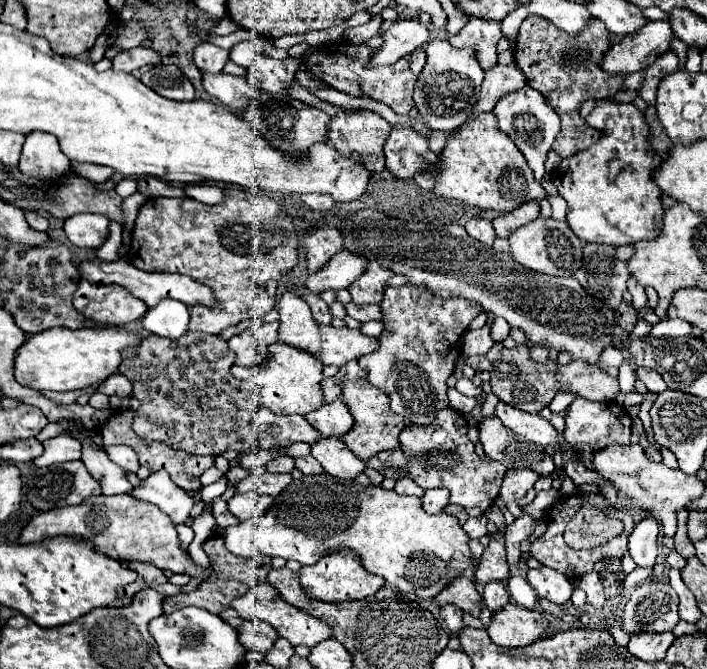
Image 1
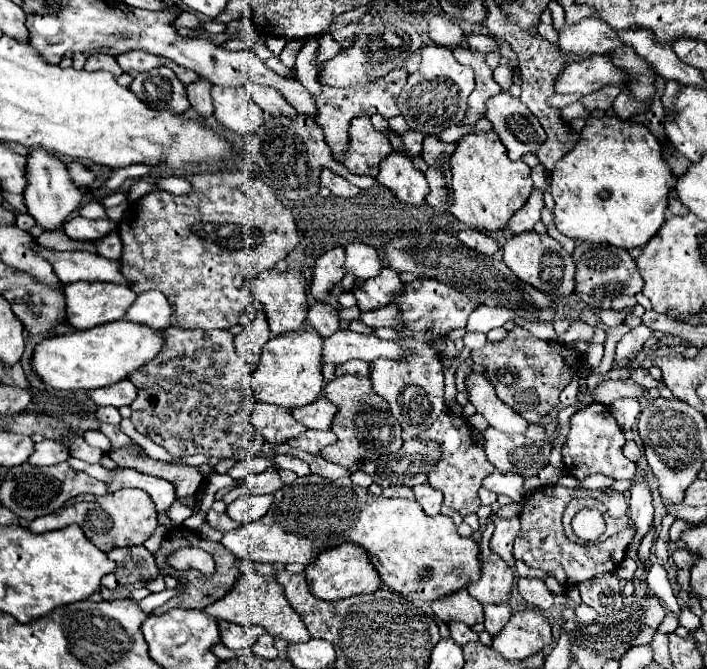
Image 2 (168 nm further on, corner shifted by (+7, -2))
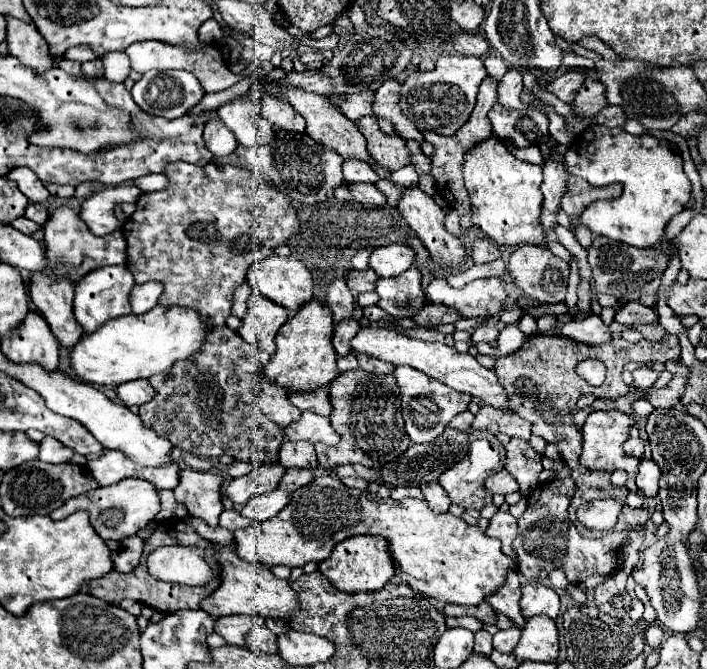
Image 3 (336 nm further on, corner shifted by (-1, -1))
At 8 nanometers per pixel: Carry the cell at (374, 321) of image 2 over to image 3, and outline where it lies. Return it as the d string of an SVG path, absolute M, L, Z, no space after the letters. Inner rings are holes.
M429 304L425 306L423 310L419 310L419 314L413 318L413 322L417 326L437 326L437 324L443 324L443 318L445 314L449 312L451 308L447 306L437 306L437 304Z

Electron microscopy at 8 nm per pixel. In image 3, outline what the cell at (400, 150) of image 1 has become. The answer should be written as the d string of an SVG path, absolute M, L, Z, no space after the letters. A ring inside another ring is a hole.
M417 186L415 188L405 188L403 198L399 200L399 212L403 216L403 220L407 222L407 226L417 234L417 238L423 242L423 246L429 250L431 258L439 264L439 266L459 266L465 262L465 244L455 238L453 234L447 232L445 228L445 212L433 202L431 196L423 194Z

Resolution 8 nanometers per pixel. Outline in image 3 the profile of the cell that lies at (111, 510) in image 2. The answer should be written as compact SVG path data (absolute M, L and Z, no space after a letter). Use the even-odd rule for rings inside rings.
M123 478L117 484L99 486L77 498L71 498L61 508L57 508L51 516L55 520L63 520L77 510L89 512L91 526L103 540L123 540L137 534L155 518L155 514L159 512L159 496L157 496L157 488L151 482L141 480L141 478Z

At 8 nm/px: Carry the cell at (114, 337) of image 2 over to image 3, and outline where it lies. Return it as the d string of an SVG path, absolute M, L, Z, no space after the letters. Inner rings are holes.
M157 304L149 312L135 316L121 316L105 322L97 332L85 334L79 344L71 350L73 374L89 384L119 386L129 380L151 378L169 370L177 360L185 360L197 354L211 326L205 324L201 314L193 308L183 306L161 306Z

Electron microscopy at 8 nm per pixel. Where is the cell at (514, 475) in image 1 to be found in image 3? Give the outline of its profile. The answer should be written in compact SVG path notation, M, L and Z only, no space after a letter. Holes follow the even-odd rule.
M499 470L497 474L489 476L489 478L485 480L485 488L491 490L493 494L501 494L501 496L519 490L517 482L513 480L513 476L511 476L507 470Z

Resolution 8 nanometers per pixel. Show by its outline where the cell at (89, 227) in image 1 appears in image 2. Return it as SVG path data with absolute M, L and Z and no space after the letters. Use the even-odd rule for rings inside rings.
M81 215L69 219L65 225L63 225L63 231L71 237L71 239L79 239L79 241L93 241L93 239L101 239L101 237L85 237L85 235L107 235L111 229L115 227L115 221L111 219L85 219Z

